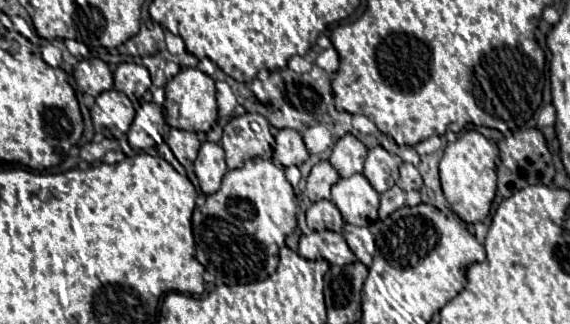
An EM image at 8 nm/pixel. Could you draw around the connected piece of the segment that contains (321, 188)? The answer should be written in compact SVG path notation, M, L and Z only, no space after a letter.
M329 161L317 163L309 177L307 177L307 187L305 187L305 197L313 203L321 199L331 199L331 187L339 181L339 173L331 167Z

